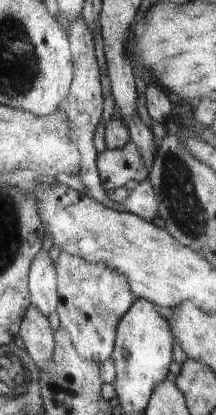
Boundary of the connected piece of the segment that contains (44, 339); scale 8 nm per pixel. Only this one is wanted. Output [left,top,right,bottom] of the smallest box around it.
[20,306,54,371]

